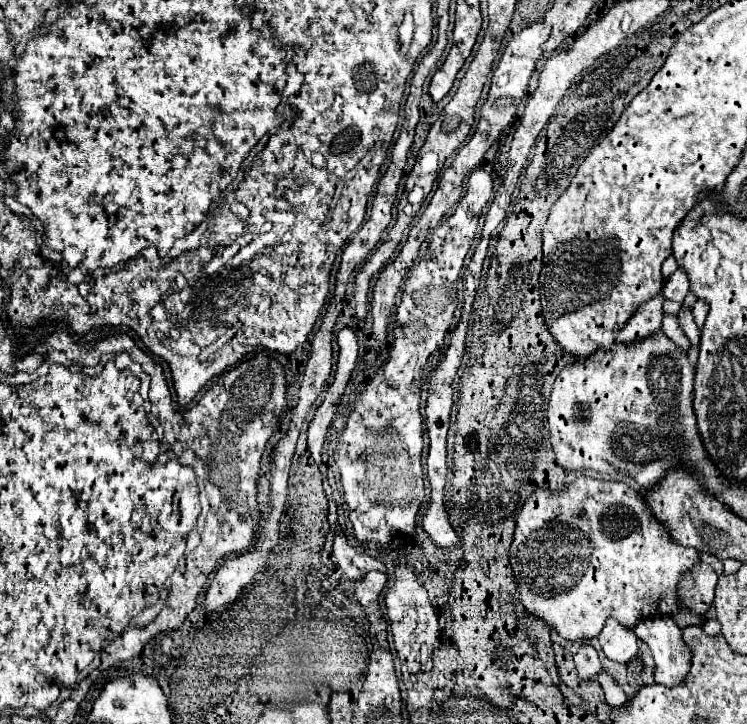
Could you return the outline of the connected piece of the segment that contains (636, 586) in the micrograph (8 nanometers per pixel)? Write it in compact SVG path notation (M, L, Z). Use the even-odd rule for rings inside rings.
M577 477L563 491L549 493L549 491L539 489L539 491L533 493L533 497L527 497L525 505L517 513L517 527L515 527L515 537L513 537L509 555L511 555L513 575L515 575L515 581L517 581L517 587L519 587L519 601L523 603L523 607L527 611L543 617L551 627L555 627L561 633L561 637L571 639L571 641L575 641L575 639L587 641L587 639L593 639L595 635L599 635L599 631L601 631L601 627L603 627L603 623L609 615L615 617L621 625L629 628L634 628L638 620L643 621L643 619L649 619L649 617L657 617L657 615L671 615L673 617L673 615L677 615L679 603L681 603L681 597L677 593L679 591L679 579L681 579L681 575L687 573L687 569L691 569L701 561L699 553L693 547L679 545L671 537L669 529L655 515L651 515L651 509L647 507L645 499L639 495L637 489L633 489L633 487L629 487L621 481L599 481L599 479L593 479L593 477ZM587 543L593 543L593 549L587 549Z

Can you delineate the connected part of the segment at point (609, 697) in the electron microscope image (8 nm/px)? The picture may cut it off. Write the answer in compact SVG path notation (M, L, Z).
M601 669L597 681L601 683L601 687L603 687L603 691L605 691L605 701L607 701L609 705L619 707L619 705L627 703L627 695L625 695L625 691L623 691L621 685L607 673L607 669Z

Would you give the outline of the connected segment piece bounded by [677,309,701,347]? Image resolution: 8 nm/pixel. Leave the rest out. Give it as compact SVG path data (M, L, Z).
M681 309L679 315L677 315L677 321L679 321L679 327L683 329L683 333L687 335L687 339L691 341L693 347L699 345L699 337L701 337L701 331L699 327L695 325L693 321L693 315L691 315L691 309Z

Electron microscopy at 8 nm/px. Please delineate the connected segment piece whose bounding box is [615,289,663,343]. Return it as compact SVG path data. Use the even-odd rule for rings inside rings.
M663 291L641 305L637 313L627 321L627 325L619 331L617 343L635 343L647 335L655 335L661 329L661 305L663 305Z

